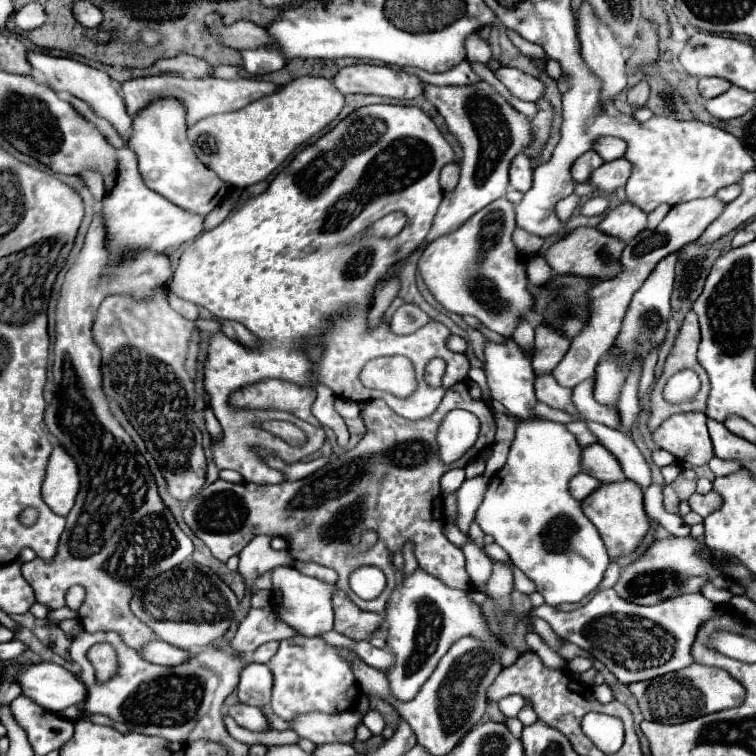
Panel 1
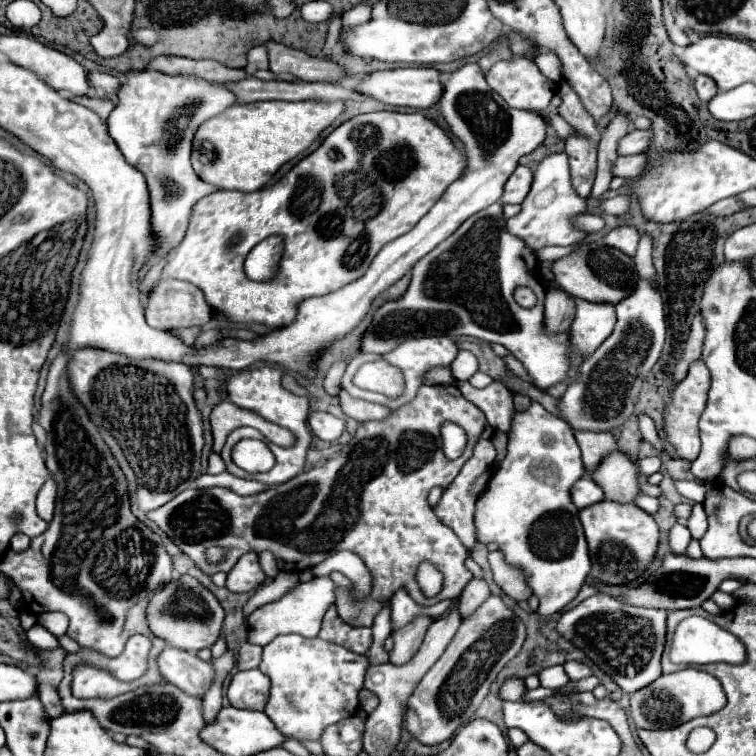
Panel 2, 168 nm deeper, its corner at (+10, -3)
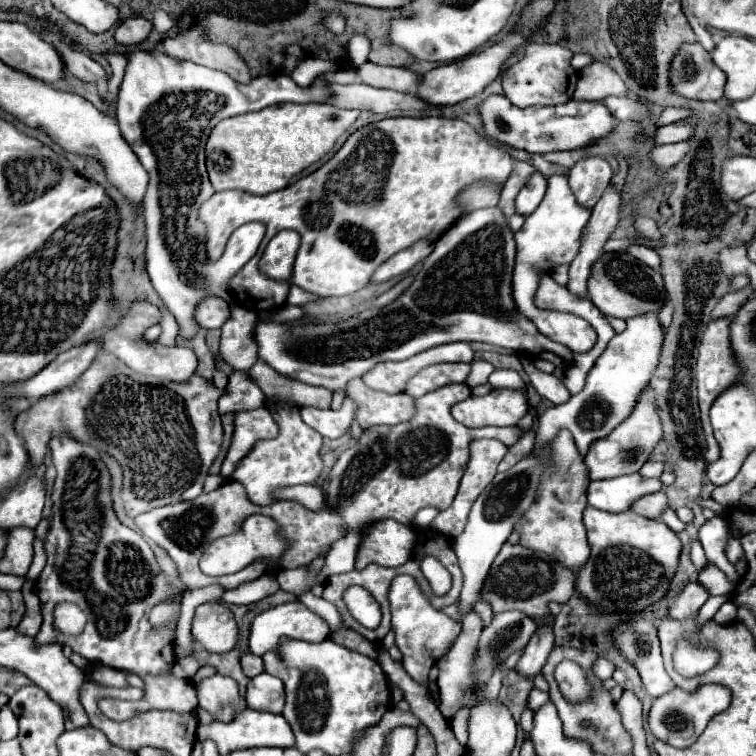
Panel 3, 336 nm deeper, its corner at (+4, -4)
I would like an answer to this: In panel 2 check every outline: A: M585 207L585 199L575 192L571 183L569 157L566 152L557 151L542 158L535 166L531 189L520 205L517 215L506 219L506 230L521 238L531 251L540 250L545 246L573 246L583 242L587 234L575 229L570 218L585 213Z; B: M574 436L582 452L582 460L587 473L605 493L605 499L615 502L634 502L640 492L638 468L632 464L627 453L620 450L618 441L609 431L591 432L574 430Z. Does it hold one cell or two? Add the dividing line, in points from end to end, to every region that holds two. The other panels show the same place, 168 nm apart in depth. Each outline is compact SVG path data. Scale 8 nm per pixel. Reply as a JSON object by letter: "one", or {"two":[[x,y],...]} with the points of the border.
{"A":"one","B":{"two":[[619,448],[607,453],[588,472]]}}

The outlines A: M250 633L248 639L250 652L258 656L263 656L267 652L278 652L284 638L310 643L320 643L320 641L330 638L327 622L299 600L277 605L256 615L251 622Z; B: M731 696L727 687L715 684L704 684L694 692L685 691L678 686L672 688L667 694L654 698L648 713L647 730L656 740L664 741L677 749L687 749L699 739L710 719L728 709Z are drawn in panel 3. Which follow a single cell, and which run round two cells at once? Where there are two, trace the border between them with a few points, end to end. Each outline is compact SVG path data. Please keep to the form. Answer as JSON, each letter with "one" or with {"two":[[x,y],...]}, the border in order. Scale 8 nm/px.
{"A":"one","B":"one"}

